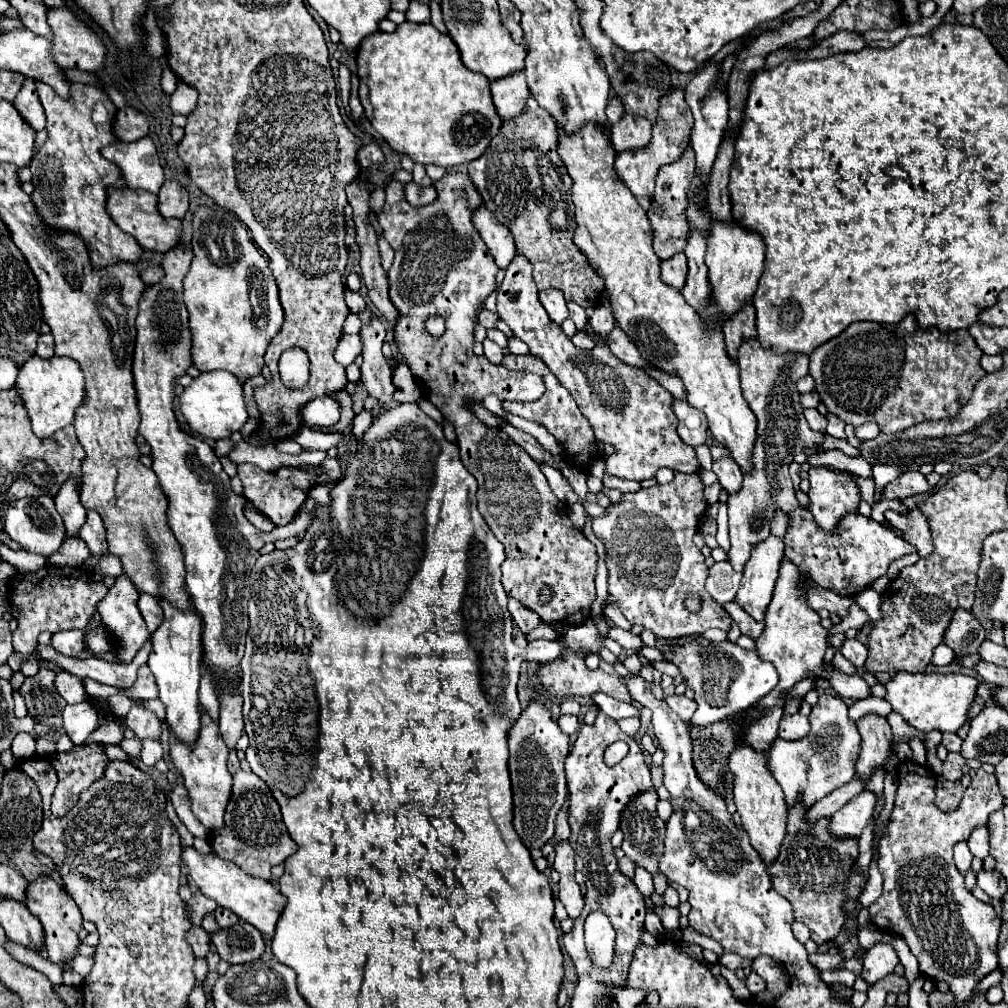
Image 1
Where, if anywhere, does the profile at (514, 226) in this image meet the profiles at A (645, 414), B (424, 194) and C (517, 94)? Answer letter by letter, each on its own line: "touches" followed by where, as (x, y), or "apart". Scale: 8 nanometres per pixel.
A: touches (532, 270)
B: apart
C: touches (519, 112)

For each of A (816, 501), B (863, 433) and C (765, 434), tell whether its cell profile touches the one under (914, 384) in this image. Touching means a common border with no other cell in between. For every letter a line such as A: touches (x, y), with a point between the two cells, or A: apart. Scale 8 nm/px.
A: apart
B: touches (871, 421)
C: touches (808, 364)

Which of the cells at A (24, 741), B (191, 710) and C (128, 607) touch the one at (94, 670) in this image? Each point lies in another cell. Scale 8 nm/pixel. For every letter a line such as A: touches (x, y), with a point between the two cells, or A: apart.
A: apart
B: touches (150, 651)
C: touches (135, 656)

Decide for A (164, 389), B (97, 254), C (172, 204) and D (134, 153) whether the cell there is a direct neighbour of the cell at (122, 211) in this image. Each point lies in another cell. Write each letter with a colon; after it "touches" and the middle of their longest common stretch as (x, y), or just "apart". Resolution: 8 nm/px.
A: touches (172, 247)
B: touches (114, 221)
C: touches (161, 214)
D: touches (141, 189)

